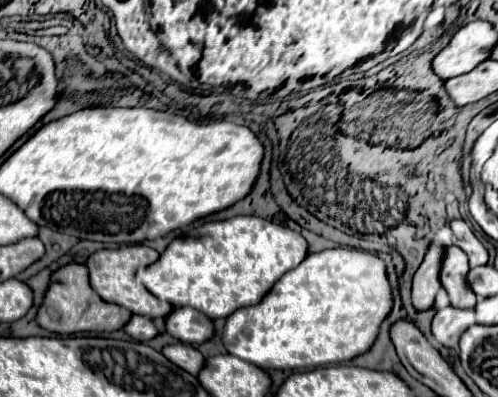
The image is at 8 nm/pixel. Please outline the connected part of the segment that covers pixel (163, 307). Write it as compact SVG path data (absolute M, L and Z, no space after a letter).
M127 245L127 247L121 247L121 249L103 249L103 251L97 251L97 253L93 253L87 259L87 267L89 267L89 273L91 273L93 289L105 301L117 303L117 305L129 309L135 315L145 315L145 317L151 317L151 319L157 319L157 317L165 319L165 317L171 315L173 305L157 299L155 295L151 295L135 279L137 271L141 267L147 267L147 265L155 263L157 259L159 259L159 253L155 249L151 249L151 247L147 247L147 245Z

